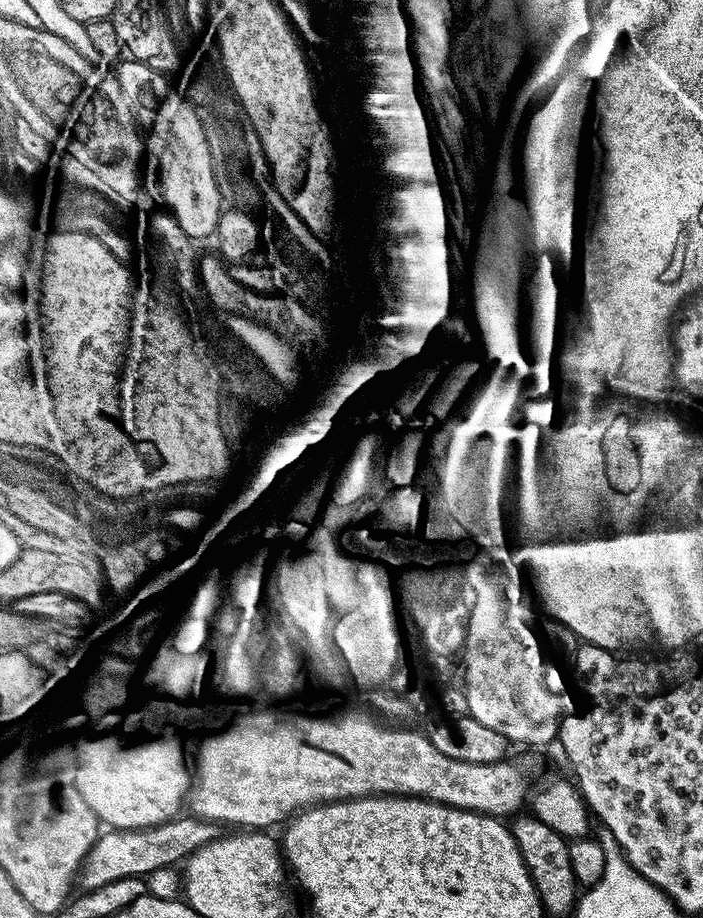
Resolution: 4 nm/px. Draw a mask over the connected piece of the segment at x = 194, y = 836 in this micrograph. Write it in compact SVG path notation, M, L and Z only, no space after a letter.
M177 814L161 824L145 824L138 828L108 828L97 835L89 851L85 853L79 865L78 884L80 882L81 889L95 890L101 888L102 885L112 884L115 880L125 880L133 878L132 876L147 877L148 873L153 872L155 868L175 865L176 859L177 861L183 859L193 849L200 848L207 840L212 839L214 835L212 828L213 825L209 821L191 814Z

